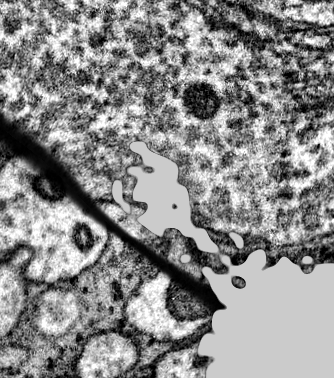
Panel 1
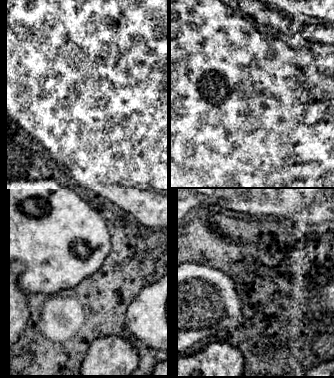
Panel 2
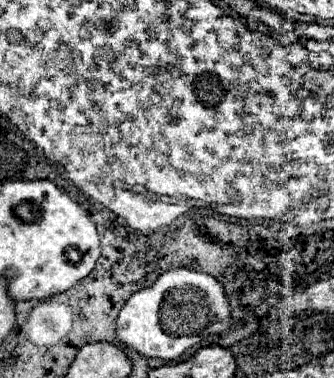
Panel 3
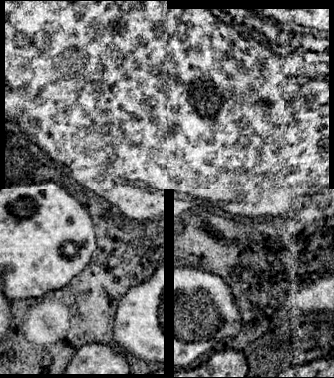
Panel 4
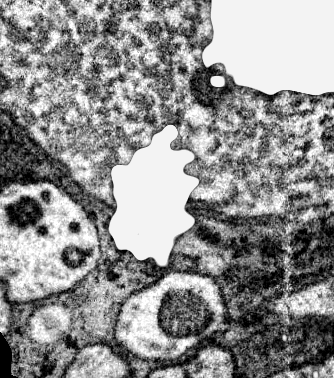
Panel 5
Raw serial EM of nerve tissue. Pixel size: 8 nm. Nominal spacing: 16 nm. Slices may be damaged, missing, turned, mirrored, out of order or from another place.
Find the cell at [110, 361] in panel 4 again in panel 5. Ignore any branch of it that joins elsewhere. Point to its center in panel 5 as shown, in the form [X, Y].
[96, 367]

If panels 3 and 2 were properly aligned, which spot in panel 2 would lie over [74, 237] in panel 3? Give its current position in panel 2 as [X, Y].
[82, 232]

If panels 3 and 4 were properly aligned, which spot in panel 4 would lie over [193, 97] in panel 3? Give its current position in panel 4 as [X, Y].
[190, 107]

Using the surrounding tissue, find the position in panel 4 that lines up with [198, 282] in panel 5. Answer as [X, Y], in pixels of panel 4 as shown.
[206, 282]

